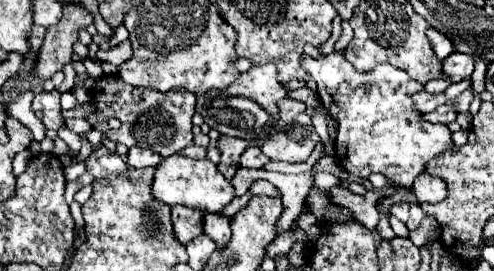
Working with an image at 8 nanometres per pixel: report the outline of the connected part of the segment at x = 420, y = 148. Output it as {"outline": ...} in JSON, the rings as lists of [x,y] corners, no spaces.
{"outline":[[[331,52],[315,64],[305,64],[303,56],[301,64],[317,82],[321,104],[337,122],[335,156],[349,174],[367,178],[369,174],[379,172],[395,184],[411,188],[413,180],[423,172],[431,158],[455,148],[451,130],[445,124],[429,124],[415,110],[411,94],[419,92],[423,86],[411,80],[403,70],[379,64],[373,72],[361,74],[341,52]]]}

